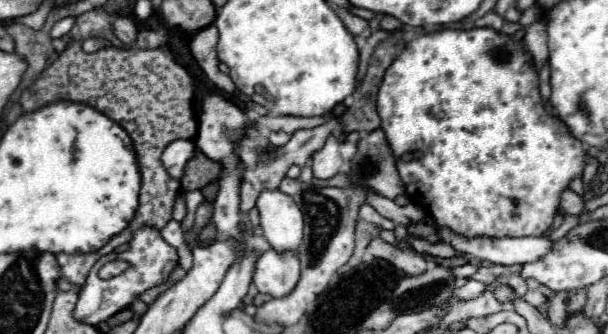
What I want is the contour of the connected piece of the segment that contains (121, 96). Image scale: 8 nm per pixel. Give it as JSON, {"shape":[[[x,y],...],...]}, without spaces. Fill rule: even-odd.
{"shape":[[[79,41],[69,43],[67,49],[51,63],[51,67],[47,67],[39,75],[39,79],[29,89],[23,91],[21,107],[25,113],[37,111],[55,101],[85,103],[97,109],[99,113],[107,115],[127,131],[137,155],[137,165],[141,171],[141,193],[139,193],[139,207],[135,211],[133,221],[119,235],[111,237],[111,241],[93,253],[57,255],[61,275],[75,287],[81,287],[85,283],[93,263],[112,252],[113,245],[127,243],[127,239],[131,239],[131,235],[143,225],[163,229],[165,223],[171,219],[173,203],[181,183],[167,175],[165,167],[161,165],[161,153],[169,143],[177,139],[189,139],[189,141],[195,139],[197,117],[195,117],[193,97],[195,97],[193,79],[179,63],[175,63],[169,49],[143,51],[137,47],[131,49],[103,47],[95,53],[85,53]]]}

